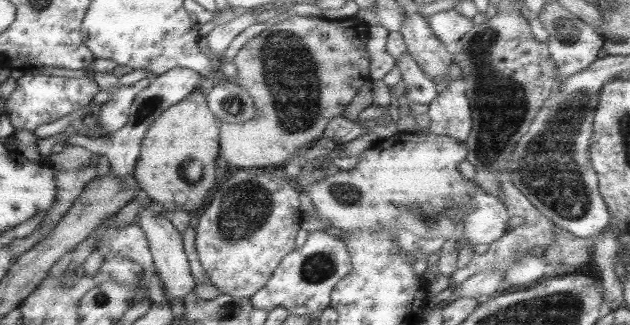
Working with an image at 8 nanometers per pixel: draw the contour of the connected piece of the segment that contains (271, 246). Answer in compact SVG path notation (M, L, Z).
M255 169L236 170L236 174L214 188L204 208L194 214L192 223L194 248L200 266L204 276L220 294L249 299L266 284L282 257L295 248L294 237L303 216L299 211L298 193L292 181Z

